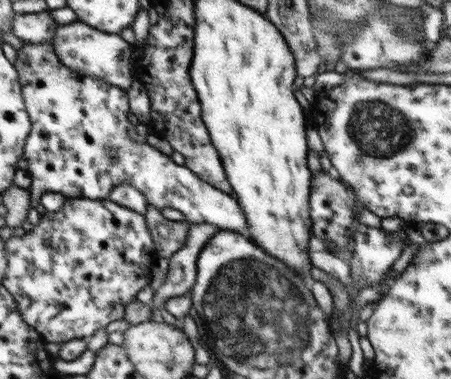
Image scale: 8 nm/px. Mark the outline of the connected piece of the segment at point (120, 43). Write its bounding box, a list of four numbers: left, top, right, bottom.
[52,20,131,90]

